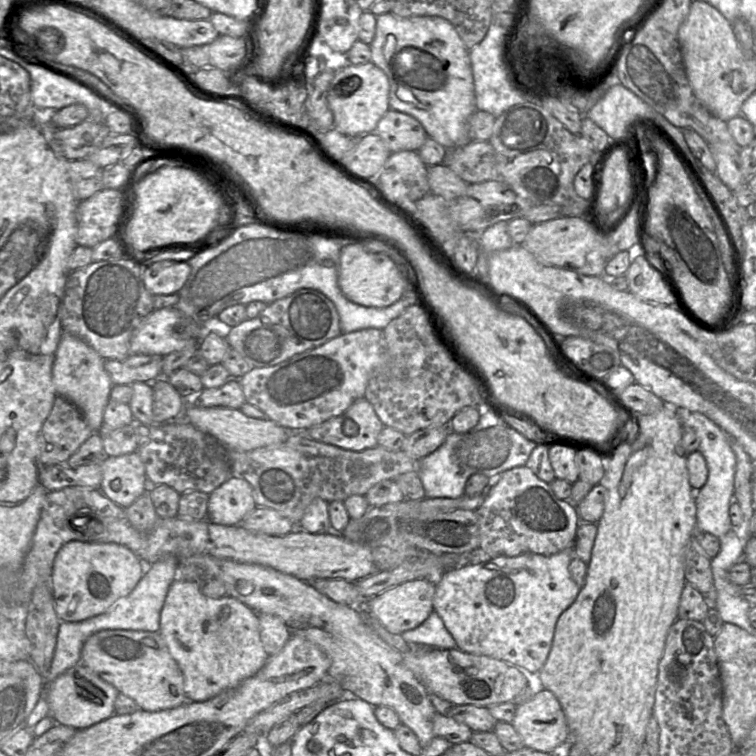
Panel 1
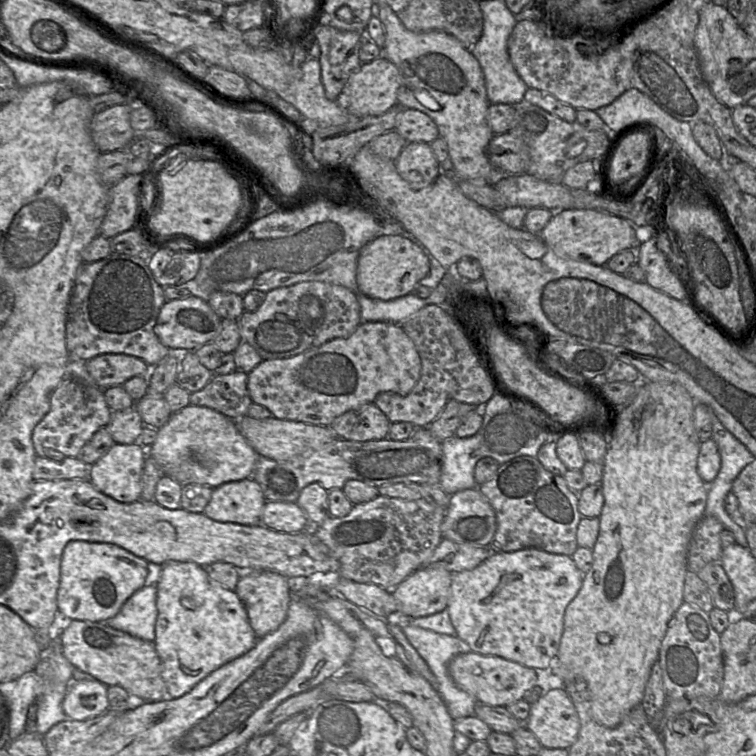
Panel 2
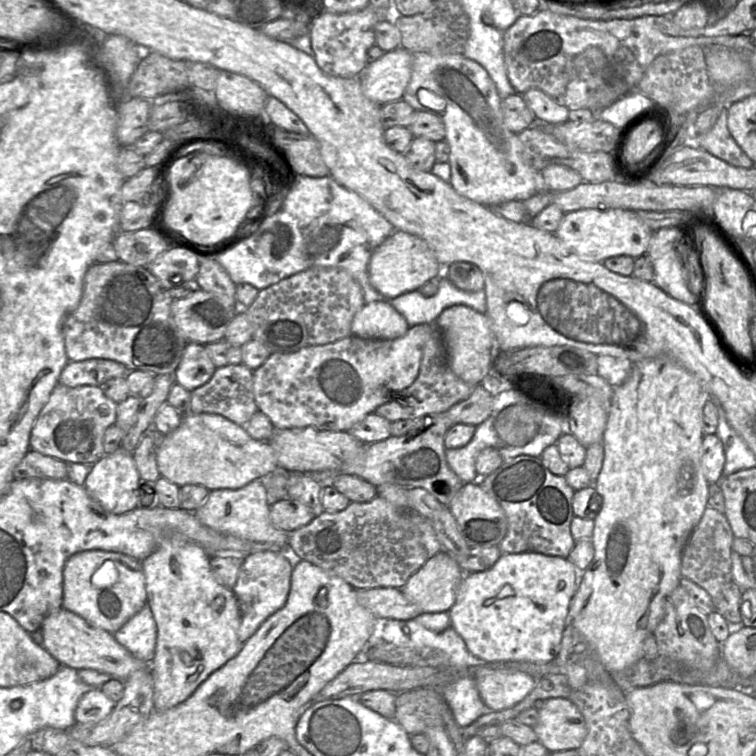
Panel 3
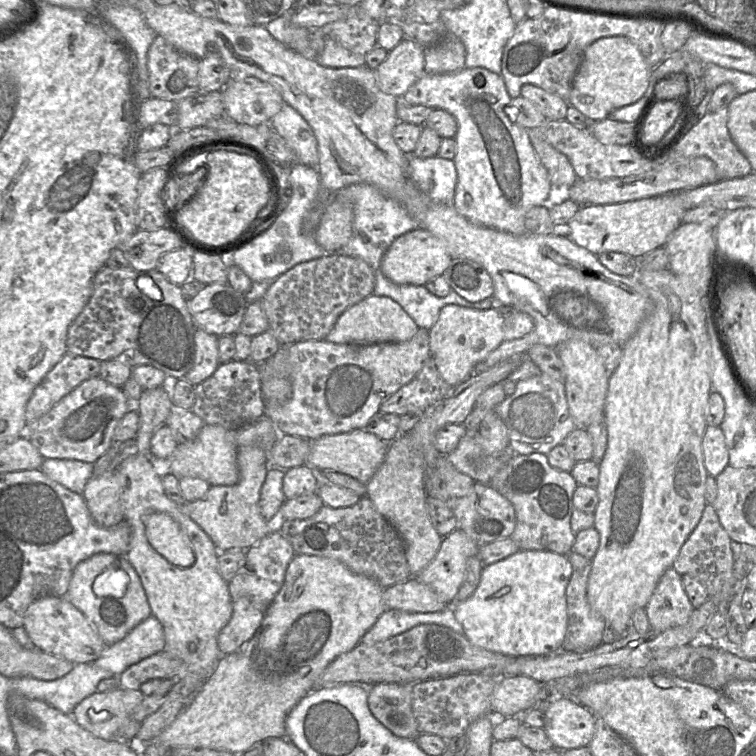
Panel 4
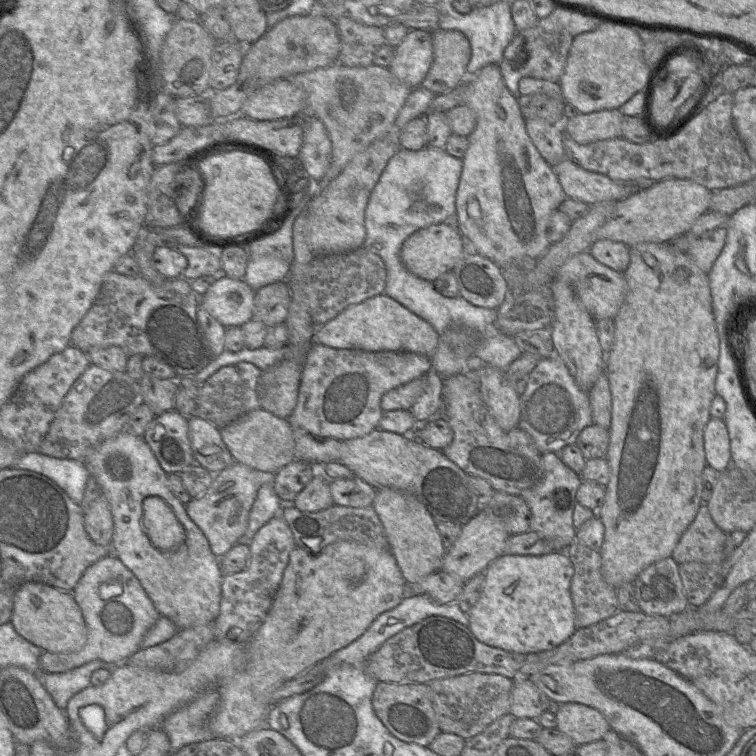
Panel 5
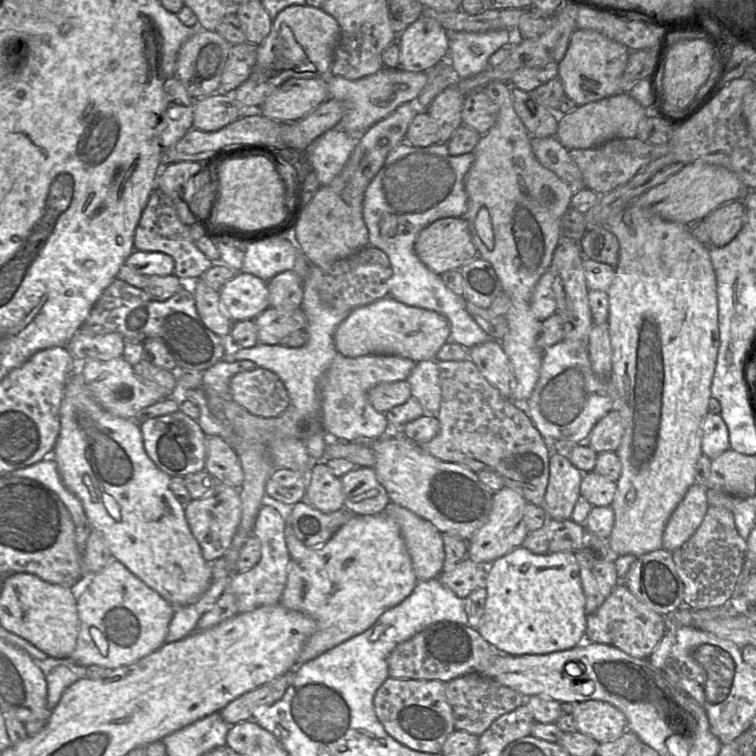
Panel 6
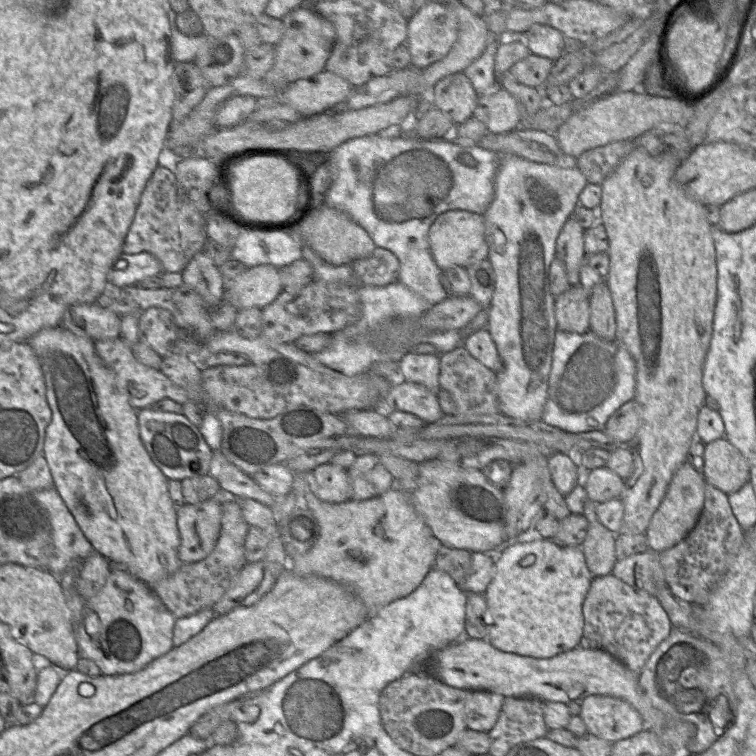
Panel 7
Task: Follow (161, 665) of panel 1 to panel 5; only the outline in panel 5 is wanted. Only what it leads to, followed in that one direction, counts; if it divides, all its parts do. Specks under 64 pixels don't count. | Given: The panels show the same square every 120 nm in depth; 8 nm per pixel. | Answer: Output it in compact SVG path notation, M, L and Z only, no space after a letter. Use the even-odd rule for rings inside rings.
M39 582L25 583L16 591L13 599L13 612L10 623L19 635L40 647L43 652L77 652L85 645L87 640L87 627L72 591L59 590Z

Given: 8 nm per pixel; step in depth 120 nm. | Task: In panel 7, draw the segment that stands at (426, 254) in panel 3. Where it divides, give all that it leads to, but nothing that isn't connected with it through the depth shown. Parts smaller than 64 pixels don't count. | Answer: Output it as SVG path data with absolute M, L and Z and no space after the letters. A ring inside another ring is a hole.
M450 210L439 215L428 232L432 257L440 270L450 267L468 267L488 257L483 215L464 210Z

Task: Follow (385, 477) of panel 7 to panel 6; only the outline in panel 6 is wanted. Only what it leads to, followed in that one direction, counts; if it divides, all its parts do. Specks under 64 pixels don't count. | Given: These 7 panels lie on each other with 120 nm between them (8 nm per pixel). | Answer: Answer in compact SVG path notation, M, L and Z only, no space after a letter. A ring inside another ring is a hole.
M355 467L341 476L340 480L344 493L344 508L355 515L381 514L390 502L373 467Z

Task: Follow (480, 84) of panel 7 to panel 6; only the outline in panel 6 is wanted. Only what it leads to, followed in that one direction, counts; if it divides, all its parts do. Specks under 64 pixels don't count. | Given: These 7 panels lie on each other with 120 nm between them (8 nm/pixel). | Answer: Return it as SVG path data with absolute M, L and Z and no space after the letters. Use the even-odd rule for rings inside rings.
M506 29L483 33L449 32L447 60L453 68L455 79L468 78L485 70L490 56L508 42Z

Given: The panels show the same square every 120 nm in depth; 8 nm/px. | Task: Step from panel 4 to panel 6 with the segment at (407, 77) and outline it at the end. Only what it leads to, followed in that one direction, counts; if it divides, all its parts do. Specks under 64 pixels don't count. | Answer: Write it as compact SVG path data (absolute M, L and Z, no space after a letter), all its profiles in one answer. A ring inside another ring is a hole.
M421 15L399 36L400 67L424 72L447 58L449 32L433 17Z

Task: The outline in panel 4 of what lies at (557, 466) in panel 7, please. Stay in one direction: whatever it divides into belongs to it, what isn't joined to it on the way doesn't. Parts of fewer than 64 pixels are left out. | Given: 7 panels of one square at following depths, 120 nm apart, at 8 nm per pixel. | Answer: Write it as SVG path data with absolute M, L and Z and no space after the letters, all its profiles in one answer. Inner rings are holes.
M543 453L513 455L493 477L489 485L507 498L514 507L516 527L509 538L514 540L520 550L549 550L561 555L567 555L573 551L576 534L571 529L570 520L574 510L573 494L578 484L570 472L552 467L547 455Z

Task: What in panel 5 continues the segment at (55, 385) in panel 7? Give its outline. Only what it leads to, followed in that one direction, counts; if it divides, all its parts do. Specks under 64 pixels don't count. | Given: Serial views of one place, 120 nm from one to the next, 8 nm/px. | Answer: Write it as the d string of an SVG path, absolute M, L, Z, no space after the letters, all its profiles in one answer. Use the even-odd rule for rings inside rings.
M121 431L115 437L98 445L84 461L89 475L94 477L109 503L113 515L112 554L133 572L153 602L160 616L169 618L179 630L213 622L220 612L221 585L223 581L219 558L213 554L209 542L199 527L190 519L185 505L169 487L167 473L159 465L152 450L142 436ZM149 496L162 498L183 525L185 540L175 551L156 548L143 529L143 500Z

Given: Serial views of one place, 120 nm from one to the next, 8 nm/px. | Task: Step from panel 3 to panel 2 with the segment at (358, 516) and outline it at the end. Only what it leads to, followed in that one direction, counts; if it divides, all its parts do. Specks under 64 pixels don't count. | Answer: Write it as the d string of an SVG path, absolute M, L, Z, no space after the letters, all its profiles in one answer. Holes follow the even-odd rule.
M378 495L372 501L353 505L344 517L329 517L311 531L338 560L338 577L392 590L431 557L442 541L440 526L445 515L446 508L433 506L423 498L406 501Z

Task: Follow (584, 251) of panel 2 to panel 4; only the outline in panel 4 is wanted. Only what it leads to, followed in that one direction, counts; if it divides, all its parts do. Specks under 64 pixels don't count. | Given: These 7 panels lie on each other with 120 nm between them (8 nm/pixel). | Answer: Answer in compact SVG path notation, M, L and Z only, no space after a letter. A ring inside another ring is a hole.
M678 193L607 205L584 205L562 229L574 243L596 256L604 252L621 252L640 259L664 246L672 233L683 223L687 210Z

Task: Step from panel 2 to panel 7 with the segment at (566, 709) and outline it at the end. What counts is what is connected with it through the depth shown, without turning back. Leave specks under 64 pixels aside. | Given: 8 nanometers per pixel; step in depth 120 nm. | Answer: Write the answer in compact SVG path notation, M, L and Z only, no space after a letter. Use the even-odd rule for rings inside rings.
M610 695L586 697L579 716L589 734L610 743L627 739L644 730L639 712L627 701Z

